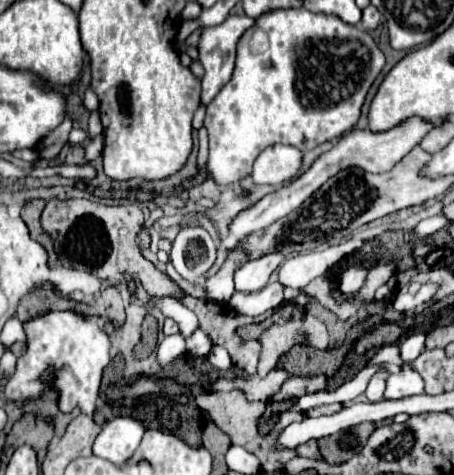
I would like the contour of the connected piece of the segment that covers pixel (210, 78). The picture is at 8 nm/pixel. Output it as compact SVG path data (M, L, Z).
M228 16L218 26L202 28L202 38L198 44L200 62L206 70L202 78L202 104L208 104L232 78L238 38L242 38L254 22L256 20L250 16Z

